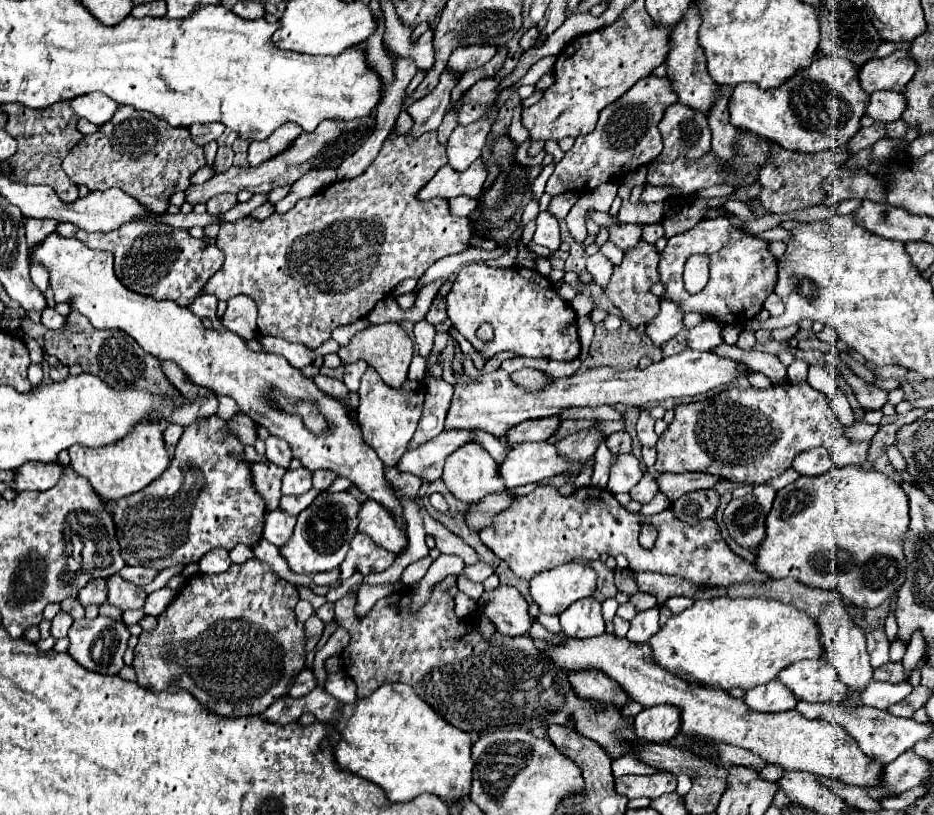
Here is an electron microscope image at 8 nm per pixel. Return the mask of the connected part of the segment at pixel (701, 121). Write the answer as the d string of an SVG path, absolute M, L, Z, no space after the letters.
M673 104L663 120L659 122L659 132L663 136L663 152L653 162L675 162L677 158L687 158L695 162L711 152L711 130L707 126L707 118L701 112L689 110L683 104Z

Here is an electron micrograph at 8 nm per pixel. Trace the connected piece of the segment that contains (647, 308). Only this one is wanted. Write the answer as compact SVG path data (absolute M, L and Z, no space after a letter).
M643 238L623 254L623 262L619 266L613 266L611 278L607 286L603 288L605 296L621 310L621 316L625 322L629 322L633 328L651 322L659 314L661 298L657 298L651 292L651 286L657 282L657 248Z

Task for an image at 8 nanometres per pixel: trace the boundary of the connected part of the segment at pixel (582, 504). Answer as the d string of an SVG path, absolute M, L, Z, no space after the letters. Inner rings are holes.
M537 486L531 494L521 496L509 510L501 512L497 516L497 520L493 522L491 528L485 528L479 532L481 542L491 548L503 562L507 562L507 566L515 572L515 576L519 578L533 578L535 574L543 572L543 570L551 570L555 566L573 562L573 560L597 560L601 554L609 554L609 556L617 556L623 554L629 560L629 568L635 572L661 572L664 575L681 576L687 582L693 582L695 586L701 588L727 588L731 584L739 584L739 582L759 582L765 584L769 580L769 574L757 572L753 568L753 564L745 562L741 556L737 556L729 544L723 540L721 530L717 526L717 522L713 518L701 520L697 524L683 524L679 522L671 508L655 514L655 516L643 516L641 512L629 512L627 508L623 508L615 496L605 490L605 488L579 488L575 490L571 496L561 496L559 490L555 486ZM641 524L655 524L659 530L657 542L653 548L643 548L639 544L639 530Z

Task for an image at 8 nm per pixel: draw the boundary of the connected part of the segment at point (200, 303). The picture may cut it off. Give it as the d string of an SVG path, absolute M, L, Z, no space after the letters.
M203 294L199 296L197 300L193 300L189 306L187 306L193 314L197 314L201 320L209 318L213 322L213 328L215 330L223 330L225 326L221 324L219 316L217 316L217 298L213 298L211 294Z

